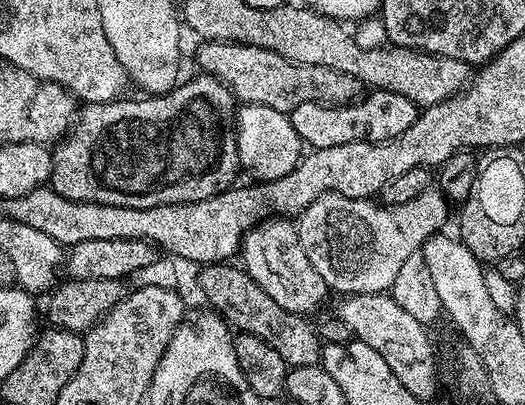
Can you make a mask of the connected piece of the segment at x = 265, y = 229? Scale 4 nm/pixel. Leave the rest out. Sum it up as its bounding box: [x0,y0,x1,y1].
[242,216,330,315]

